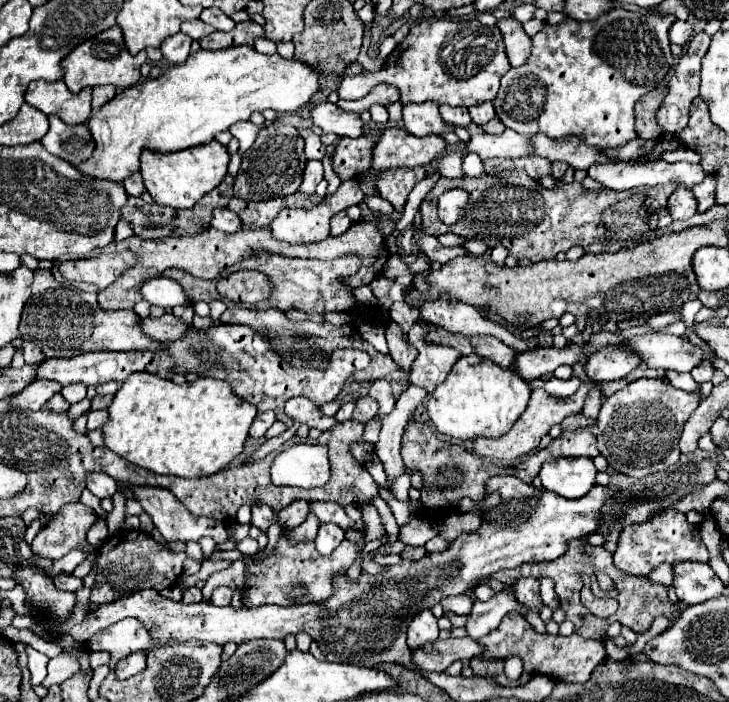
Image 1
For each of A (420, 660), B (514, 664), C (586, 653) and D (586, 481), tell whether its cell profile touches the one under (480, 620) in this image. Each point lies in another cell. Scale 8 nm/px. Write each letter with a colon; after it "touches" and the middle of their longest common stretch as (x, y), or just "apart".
A: touches (472, 638)
B: apart
C: touches (502, 621)
D: apart

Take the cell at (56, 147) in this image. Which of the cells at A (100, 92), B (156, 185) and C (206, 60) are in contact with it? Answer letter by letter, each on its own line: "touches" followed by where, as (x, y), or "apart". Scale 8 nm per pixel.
A: apart
B: apart
C: touches (93, 141)

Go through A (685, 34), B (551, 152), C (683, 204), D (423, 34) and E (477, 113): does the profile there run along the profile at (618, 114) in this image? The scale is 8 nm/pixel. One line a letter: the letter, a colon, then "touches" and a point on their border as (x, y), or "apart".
A: touches (669, 30)
B: touches (567, 138)
C: apart
D: touches (500, 82)
E: touches (494, 108)

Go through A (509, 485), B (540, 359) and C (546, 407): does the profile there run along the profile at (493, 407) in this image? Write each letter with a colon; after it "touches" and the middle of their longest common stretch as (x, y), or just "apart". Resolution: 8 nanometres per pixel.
A: apart
B: touches (519, 375)
C: touches (511, 426)

